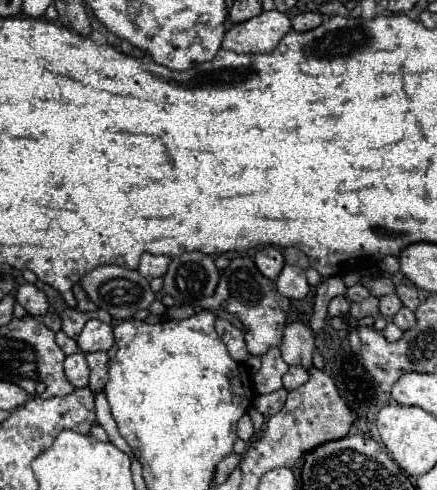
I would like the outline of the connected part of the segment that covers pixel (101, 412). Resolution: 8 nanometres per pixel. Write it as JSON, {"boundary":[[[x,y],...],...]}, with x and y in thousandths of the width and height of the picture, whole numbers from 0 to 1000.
{"boundary":[[[227,800],[227,804],[217,804],[217,829],[222,829],[222,861],[240,873],[240,882],[245,882],[245,890],[249,890],[249,898],[272,914],[272,918],[281,918],[281,922],[291,922],[295,931],[300,931],[300,914],[295,914],[295,906],[272,890],[272,882],[268,882],[268,865],[263,865],[263,857],[259,857],[259,849],[254,849],[254,833],[249,833],[249,824],[245,824],[245,812],[240,812],[240,804],[236,800]]]}

